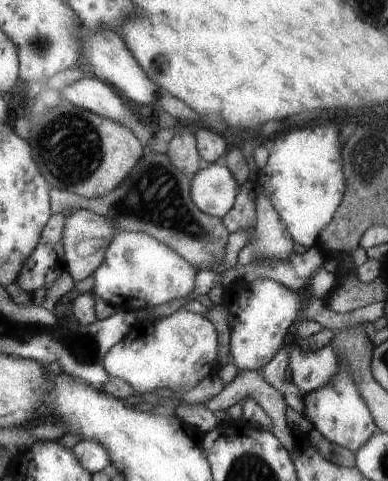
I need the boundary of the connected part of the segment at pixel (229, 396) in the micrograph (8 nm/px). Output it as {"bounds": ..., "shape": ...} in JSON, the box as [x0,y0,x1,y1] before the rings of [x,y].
{"bounds":[202,370,296,452],"shape":[[[239,370],[229,384],[224,385],[216,396],[213,396],[208,402],[203,402],[202,405],[204,408],[207,408],[208,412],[214,413],[215,411],[224,411],[230,408],[230,406],[246,400],[246,398],[252,398],[252,400],[262,408],[262,411],[266,414],[266,420],[270,422],[270,432],[278,438],[280,444],[282,444],[288,452],[296,450],[296,435],[291,432],[285,418],[286,402],[284,402],[284,396],[282,396],[282,392],[278,392],[276,388],[269,386],[260,376],[259,372]]]}

